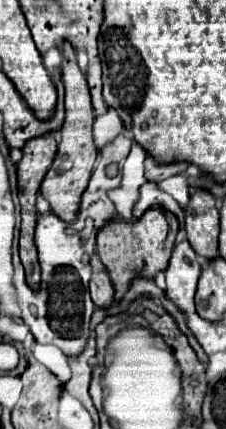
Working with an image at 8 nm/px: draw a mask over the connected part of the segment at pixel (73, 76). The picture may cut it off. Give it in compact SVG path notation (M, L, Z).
M62 42L62 82L66 88L66 98L64 98L64 106L66 106L66 118L64 124L60 128L60 144L58 144L58 152L56 158L50 166L50 170L46 172L40 192L42 196L50 202L52 210L62 218L62 220L72 220L76 216L76 208L80 206L80 196L90 180L90 172L94 168L98 150L94 144L94 136L92 136L92 122L94 122L94 108L90 102L90 92L88 92L88 84L86 84L86 76L82 74L82 70L76 64L76 50L72 48L70 42Z

